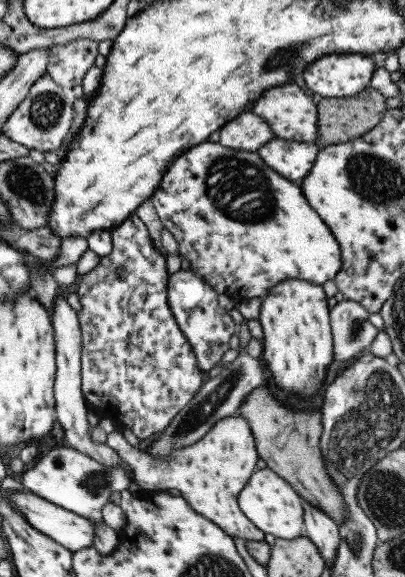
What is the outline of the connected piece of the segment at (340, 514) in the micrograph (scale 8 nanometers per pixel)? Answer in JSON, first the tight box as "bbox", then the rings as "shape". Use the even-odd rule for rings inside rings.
{"bbox":[235,387,346,527],"shape":[[[261,387],[251,390],[243,398],[235,415],[242,417],[247,422],[253,436],[253,442],[255,442],[256,454],[262,461],[265,461],[266,467],[273,470],[281,479],[284,479],[303,500],[326,513],[336,523],[337,527],[342,524],[342,521],[346,518],[346,507],[343,505],[342,495],[338,492],[338,487],[334,486],[327,475],[319,450],[322,430],[319,424],[319,410],[301,411],[293,409],[293,407],[288,407],[275,399],[271,389]]]}

